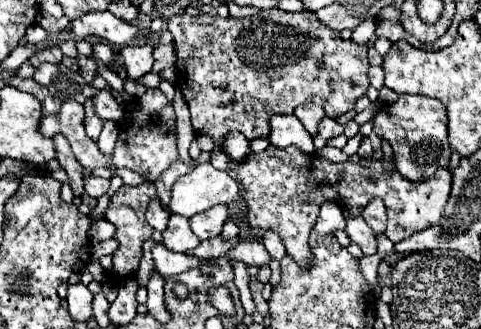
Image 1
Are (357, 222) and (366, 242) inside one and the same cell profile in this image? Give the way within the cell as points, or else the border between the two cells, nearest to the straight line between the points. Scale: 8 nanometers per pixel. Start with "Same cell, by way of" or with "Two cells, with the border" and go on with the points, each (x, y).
Same cell, by way of (360, 237)

